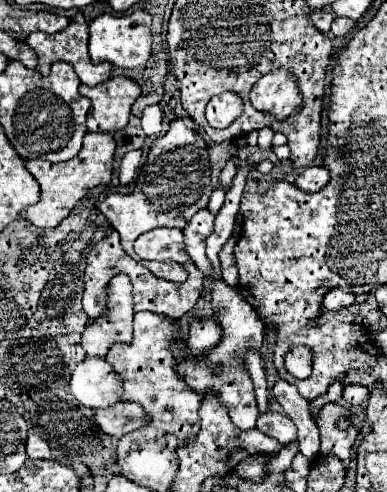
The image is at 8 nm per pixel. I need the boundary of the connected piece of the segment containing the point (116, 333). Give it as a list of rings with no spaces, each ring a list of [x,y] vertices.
[[[113,275],[107,285],[105,315],[87,323],[81,333],[81,347],[87,355],[105,357],[109,347],[117,341],[129,343],[133,339],[133,327],[129,323],[129,301],[133,301],[133,287],[127,275]]]

